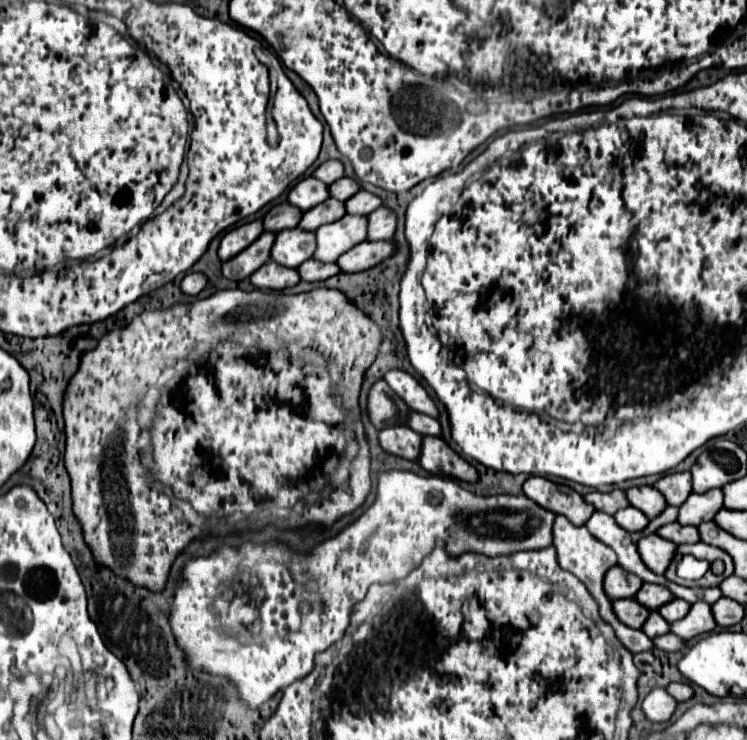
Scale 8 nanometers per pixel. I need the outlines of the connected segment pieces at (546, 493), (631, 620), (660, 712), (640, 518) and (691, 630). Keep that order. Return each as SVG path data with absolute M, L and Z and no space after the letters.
M530 477L526 479L522 487L524 495L536 501L540 507L564 515L574 525L584 525L590 515L594 513L594 507L582 499L574 489L568 485L558 485L544 477Z
M620 599L620 601L612 601L612 609L616 613L616 617L634 629L640 629L642 623L646 621L650 609L642 607L636 599Z
M652 689L646 699L642 701L642 711L646 715L646 719L660 723L660 721L668 721L670 715L676 709L676 701L664 691L664 689Z
M626 507L626 509L620 509L616 515L614 515L616 523L626 529L626 531L642 531L646 525L648 525L648 517L636 509L636 507Z
M694 603L686 617L670 623L670 633L674 633L680 639L688 641L688 639L692 639L700 633L712 631L714 627L716 627L716 623L714 623L710 605L708 603Z

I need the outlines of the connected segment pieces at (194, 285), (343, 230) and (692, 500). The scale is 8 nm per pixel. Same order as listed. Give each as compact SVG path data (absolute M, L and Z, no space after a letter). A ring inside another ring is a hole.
M190 273L190 275L186 275L186 277L182 279L182 283L180 283L182 293L186 293L186 295L190 295L190 297L196 297L204 287L206 287L206 277L204 277L202 273Z
M344 215L342 219L316 229L314 259L334 263L342 253L366 239L366 217Z
M712 489L702 495L692 493L680 505L678 523L680 525L700 525L702 521L710 521L720 507L722 507L722 491L720 489Z

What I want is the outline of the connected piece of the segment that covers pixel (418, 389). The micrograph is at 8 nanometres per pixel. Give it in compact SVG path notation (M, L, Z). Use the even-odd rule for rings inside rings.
M390 369L384 375L384 381L392 387L392 391L414 411L426 413L430 417L438 417L438 409L434 405L434 401L428 397L426 389L406 371L398 371L398 369Z

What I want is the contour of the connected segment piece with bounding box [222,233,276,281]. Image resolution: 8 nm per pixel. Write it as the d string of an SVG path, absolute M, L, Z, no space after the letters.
M262 233L248 249L222 263L222 275L232 281L248 279L260 265L270 259L270 247L274 243L274 237L274 233Z

